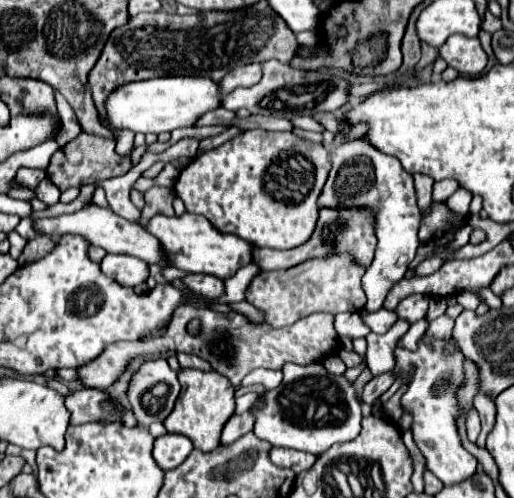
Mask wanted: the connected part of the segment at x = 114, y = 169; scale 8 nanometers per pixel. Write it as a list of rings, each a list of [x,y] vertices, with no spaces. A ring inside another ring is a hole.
[[[79,133],[79,137],[75,137],[71,143],[61,147],[51,157],[51,163],[47,167],[47,179],[53,185],[57,185],[61,191],[65,191],[69,187],[81,187],[87,183],[95,183],[95,181],[123,175],[129,171],[129,167],[131,167],[131,157],[121,157],[115,151],[115,141],[101,139],[101,137],[87,135],[87,133]]]

